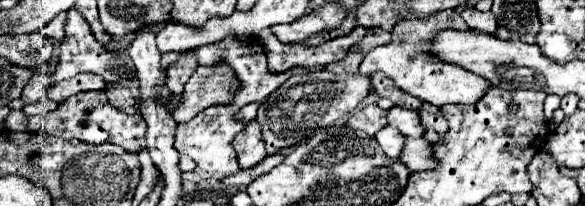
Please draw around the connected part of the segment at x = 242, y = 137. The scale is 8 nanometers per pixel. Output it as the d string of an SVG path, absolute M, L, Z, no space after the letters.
M257 121L247 123L243 127L243 133L235 135L233 145L235 145L241 169L249 169L267 157L265 141L261 135L261 125Z

